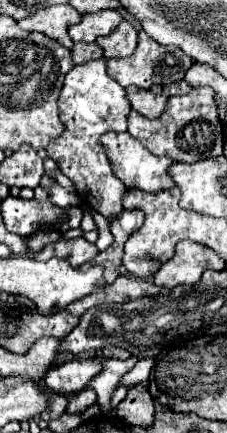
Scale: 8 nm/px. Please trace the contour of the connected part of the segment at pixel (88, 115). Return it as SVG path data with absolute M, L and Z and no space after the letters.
M105 59L89 61L75 65L67 77L59 95L59 119L63 123L63 133L47 145L47 155L57 163L63 175L67 175L77 195L103 217L111 217L123 211L121 199L125 193L125 185L115 177L103 147L99 145L99 137L107 131L127 131L127 115L131 111L129 101L125 99L125 89L107 75Z

